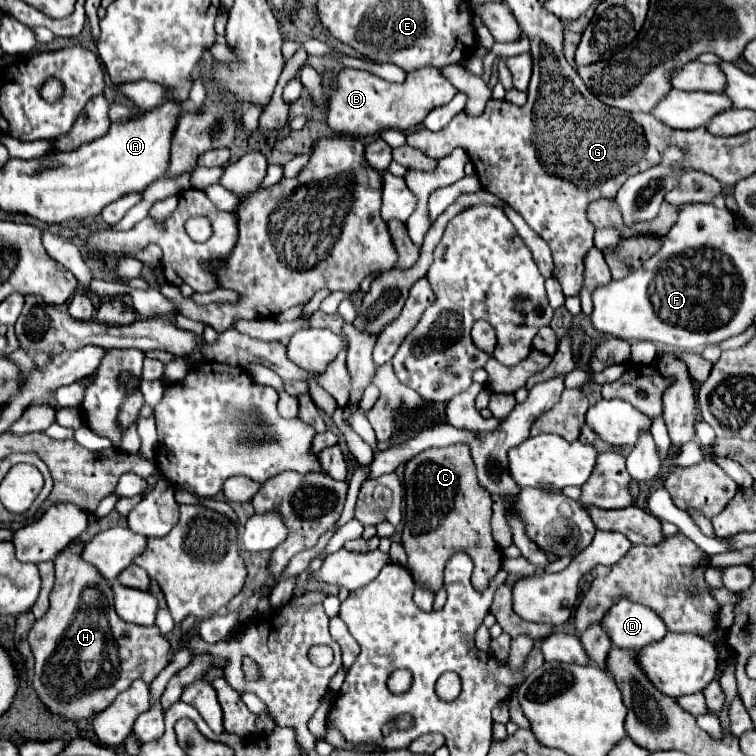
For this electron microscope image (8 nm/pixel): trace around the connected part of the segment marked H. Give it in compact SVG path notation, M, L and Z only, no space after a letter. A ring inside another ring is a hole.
M77 537L69 549L63 549L55 559L55 587L49 595L49 611L45 617L37 619L29 631L29 645L35 657L35 677L33 689L43 701L43 705L53 713L65 719L91 719L105 707L113 703L113 699L125 691L135 679L147 681L147 685L169 665L171 643L161 631L153 627L141 627L121 621L113 609L113 593L111 583L101 577L87 561L81 561L85 541Z

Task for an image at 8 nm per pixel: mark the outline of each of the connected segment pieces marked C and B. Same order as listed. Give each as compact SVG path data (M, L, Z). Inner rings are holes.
M457 443L443 449L425 449L405 465L405 527L403 549L407 553L407 569L415 583L437 593L443 587L443 569L447 559L463 551L473 563L473 585L485 591L489 581L501 569L503 551L491 535L491 497L481 489L469 447Z
M423 67L413 73L407 73L405 83L389 83L369 71L357 71L357 69L341 69L333 75L331 85L337 85L337 89L329 91L329 117L327 123L337 135L377 135L383 129L399 129L405 131L409 127L419 125L425 115L449 103L457 89L441 77L439 69L435 67Z

